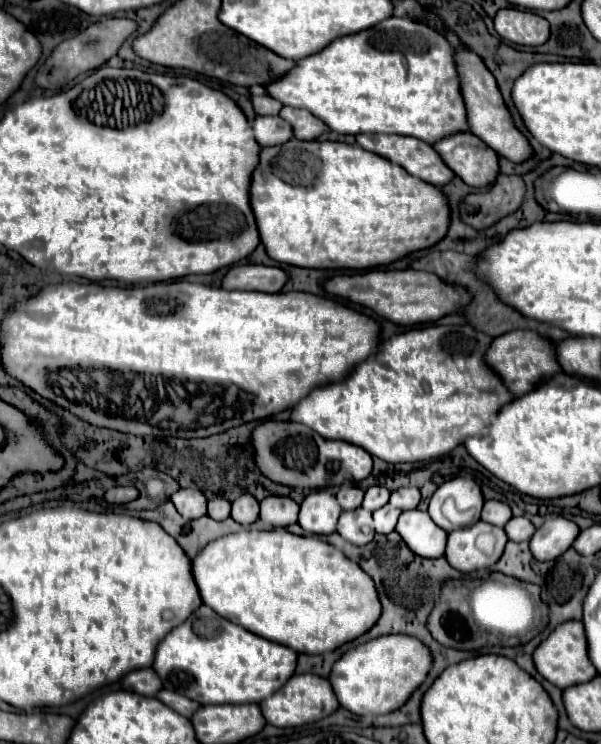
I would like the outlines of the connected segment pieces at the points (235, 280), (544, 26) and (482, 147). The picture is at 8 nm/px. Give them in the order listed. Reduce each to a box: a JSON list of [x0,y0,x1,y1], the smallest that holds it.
[[222,264,290,292],[494,8,550,46],[432,132,498,188]]

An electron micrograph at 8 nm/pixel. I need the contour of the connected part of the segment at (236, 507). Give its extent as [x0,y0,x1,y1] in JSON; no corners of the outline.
[232,494,258,526]

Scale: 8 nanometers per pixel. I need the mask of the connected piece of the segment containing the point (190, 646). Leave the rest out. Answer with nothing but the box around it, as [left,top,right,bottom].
[152,604,296,704]

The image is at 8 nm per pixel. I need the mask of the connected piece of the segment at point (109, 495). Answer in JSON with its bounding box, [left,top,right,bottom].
[104,486,138,504]

